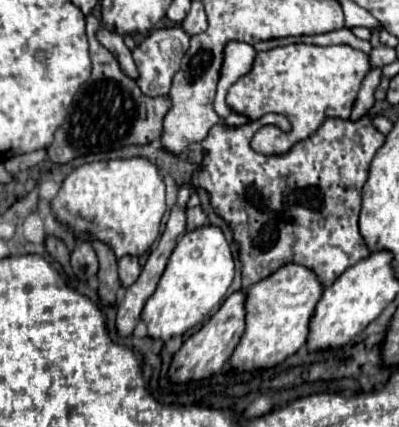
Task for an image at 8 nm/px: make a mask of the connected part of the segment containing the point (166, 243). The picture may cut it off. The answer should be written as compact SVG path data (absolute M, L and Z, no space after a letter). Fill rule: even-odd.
M187 184L187 186L181 186L179 196L177 196L177 204L175 204L175 208L171 210L171 218L169 218L169 222L167 222L167 226L165 226L165 232L163 232L163 236L161 236L161 240L159 240L159 246L149 254L149 258L147 258L147 262L145 262L145 266L143 266L141 276L137 278L137 282L127 288L123 300L121 300L119 308L117 308L117 318L115 318L115 328L117 328L117 334L119 334L119 336L129 336L129 334L133 334L133 328L135 328L139 316L141 316L141 310L143 310L145 302L147 302L149 296L155 292L157 282L159 282L159 278L161 278L161 274L163 274L163 270L165 270L165 266L167 266L167 260L169 260L169 256L171 256L171 252L173 252L173 248L175 248L175 244L177 244L177 238L185 232L185 204L187 204L187 200L189 200L191 194L193 194L193 188L191 188L189 184Z

